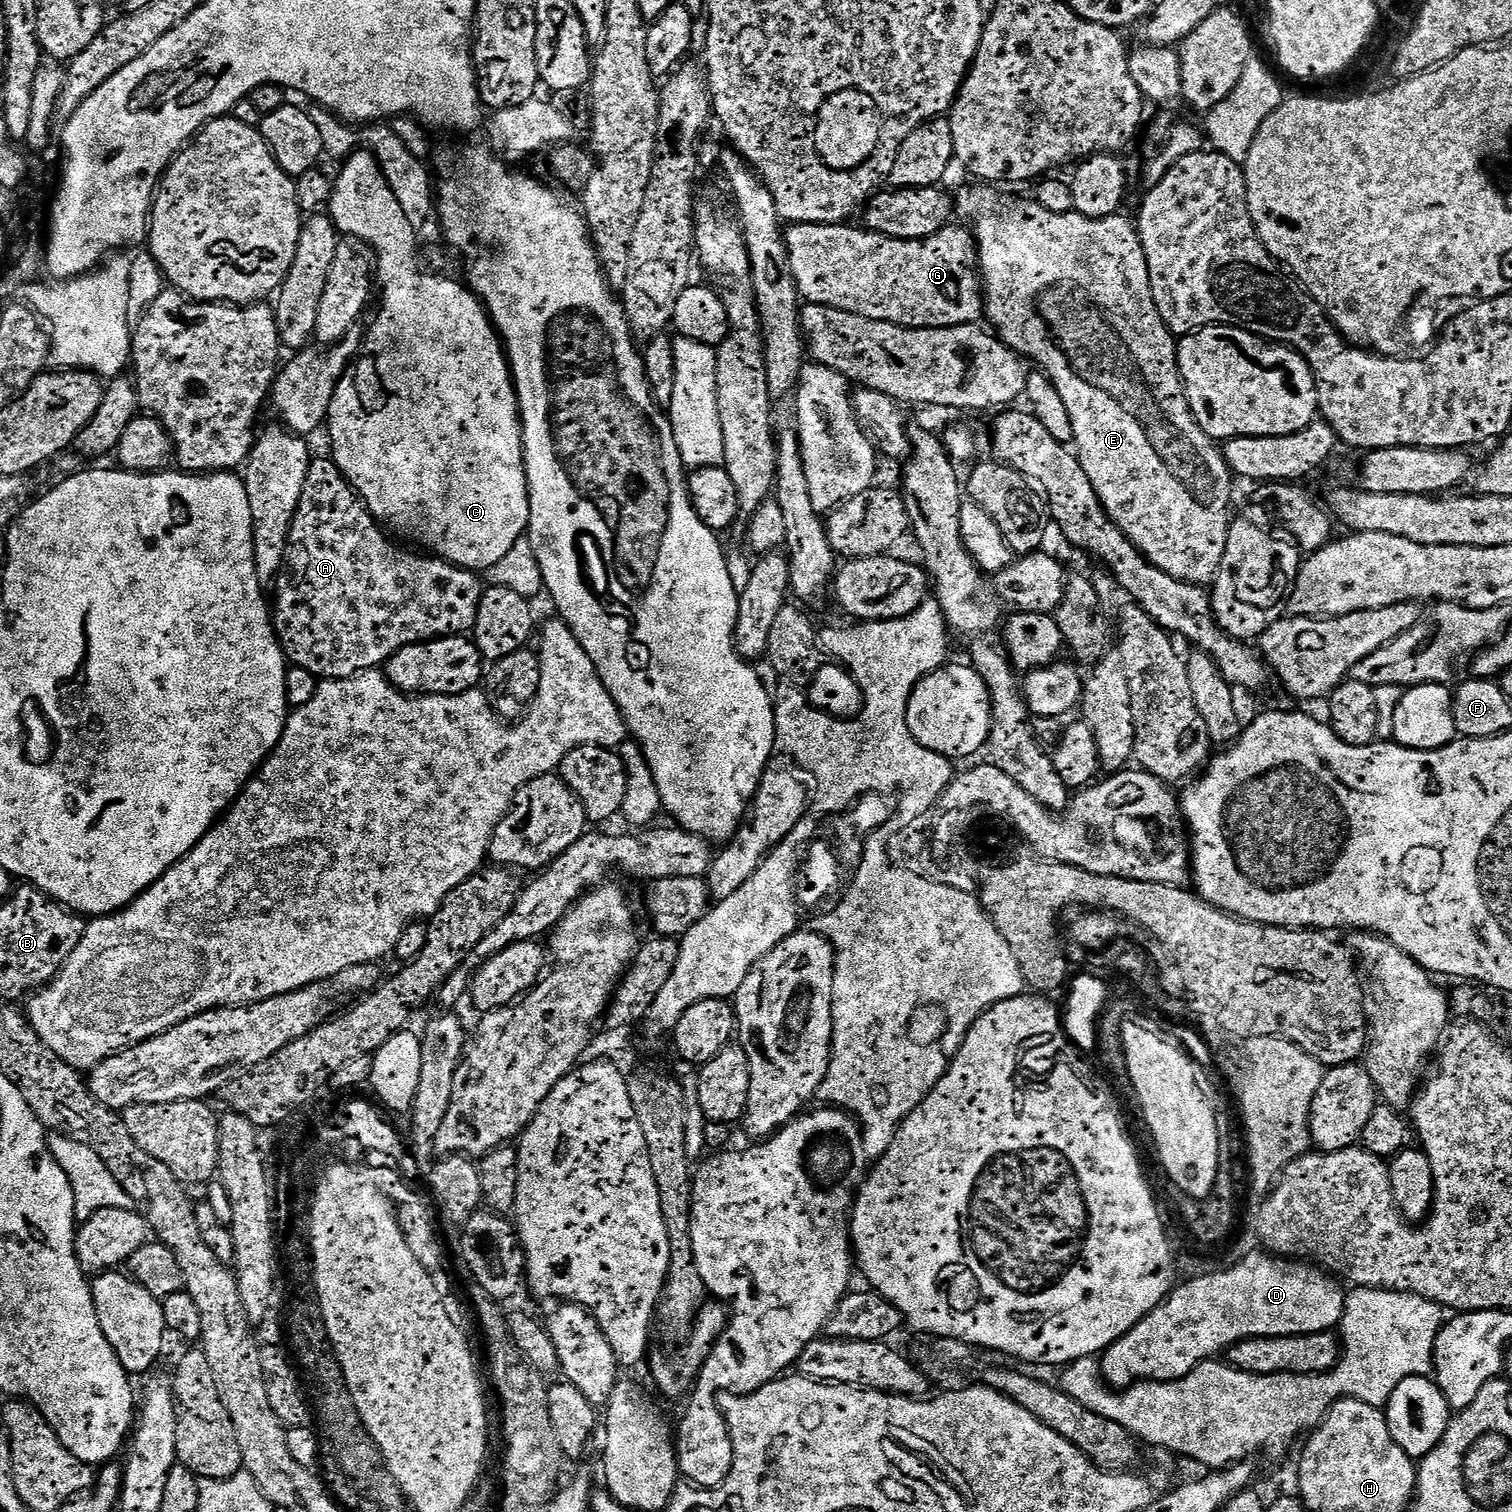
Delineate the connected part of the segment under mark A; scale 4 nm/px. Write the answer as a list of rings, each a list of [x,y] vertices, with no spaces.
[[[313,459],[309,463],[302,498],[288,529],[288,549],[284,551],[282,569],[284,585],[271,613],[276,638],[289,665],[310,670],[310,674],[320,680],[344,680],[383,665],[392,653],[408,644],[435,640],[438,636],[459,636],[471,629],[480,605],[482,580],[480,584],[476,577],[479,575],[432,554],[415,556],[412,552],[403,552],[388,541],[387,534],[340,473],[335,460]]]

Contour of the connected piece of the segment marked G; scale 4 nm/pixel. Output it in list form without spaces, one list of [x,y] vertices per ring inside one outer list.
[[[848,222],[794,224],[783,233],[784,248],[788,252],[787,275],[807,303],[825,304],[903,328],[949,328],[976,324],[981,319],[982,284],[974,271],[976,245],[967,227],[949,226],[921,240],[894,240],[881,232],[870,232],[867,227],[851,228],[850,225]]]

